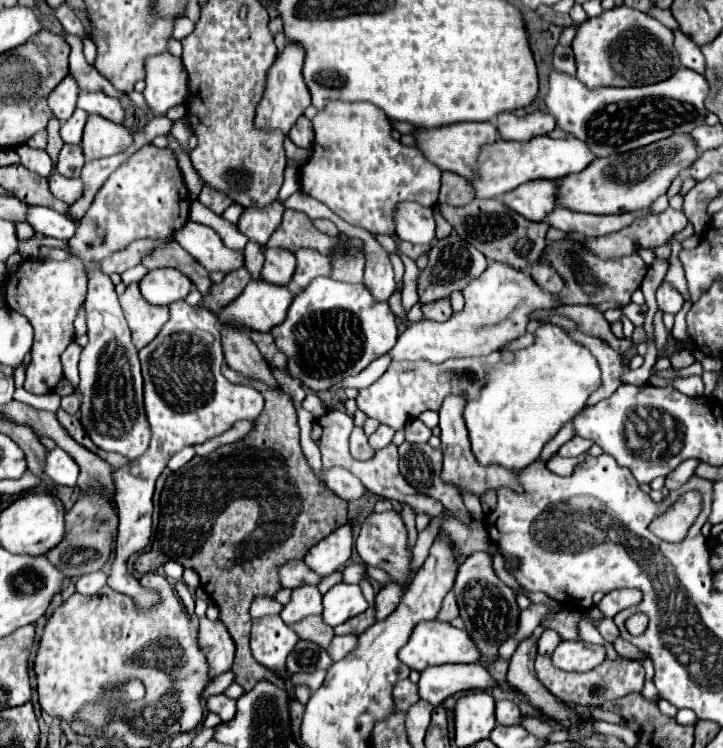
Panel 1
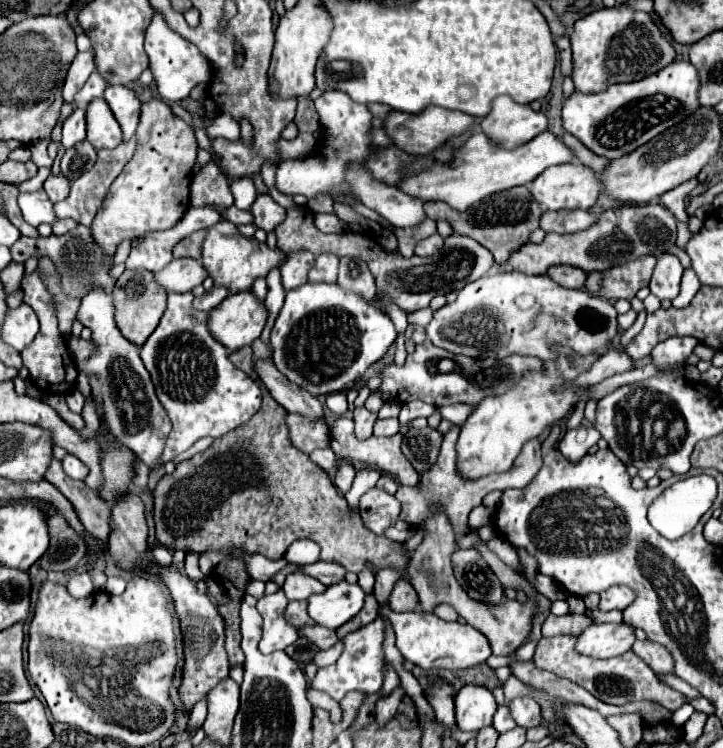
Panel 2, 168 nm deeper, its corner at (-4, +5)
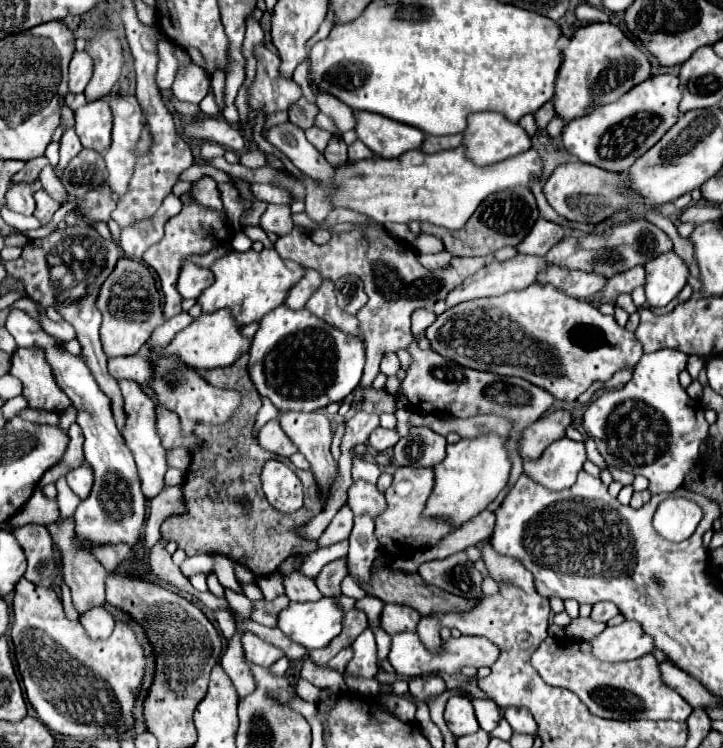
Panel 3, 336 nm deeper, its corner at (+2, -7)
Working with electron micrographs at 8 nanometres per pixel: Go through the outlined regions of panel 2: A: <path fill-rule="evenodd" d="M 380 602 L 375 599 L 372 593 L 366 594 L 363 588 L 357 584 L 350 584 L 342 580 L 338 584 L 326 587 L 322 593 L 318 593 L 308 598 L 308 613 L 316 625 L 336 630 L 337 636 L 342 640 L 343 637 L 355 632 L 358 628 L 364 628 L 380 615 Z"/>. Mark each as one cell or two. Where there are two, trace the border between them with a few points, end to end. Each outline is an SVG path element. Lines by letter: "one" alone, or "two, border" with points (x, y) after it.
A: two, border (366, 594), (364, 603), (358, 612), (336, 631)

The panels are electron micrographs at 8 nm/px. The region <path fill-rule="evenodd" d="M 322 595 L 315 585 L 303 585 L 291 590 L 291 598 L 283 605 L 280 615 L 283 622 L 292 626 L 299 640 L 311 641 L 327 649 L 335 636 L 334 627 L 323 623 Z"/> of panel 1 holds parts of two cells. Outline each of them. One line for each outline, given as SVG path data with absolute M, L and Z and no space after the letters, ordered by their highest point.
M303 585L291 590L291 598L283 605L280 615L283 622L289 626L303 620L308 615L320 615L322 612L322 595L315 585Z
M308 615L303 620L296 621L292 628L299 640L311 641L323 649L327 649L335 636L334 627L323 623L320 615Z

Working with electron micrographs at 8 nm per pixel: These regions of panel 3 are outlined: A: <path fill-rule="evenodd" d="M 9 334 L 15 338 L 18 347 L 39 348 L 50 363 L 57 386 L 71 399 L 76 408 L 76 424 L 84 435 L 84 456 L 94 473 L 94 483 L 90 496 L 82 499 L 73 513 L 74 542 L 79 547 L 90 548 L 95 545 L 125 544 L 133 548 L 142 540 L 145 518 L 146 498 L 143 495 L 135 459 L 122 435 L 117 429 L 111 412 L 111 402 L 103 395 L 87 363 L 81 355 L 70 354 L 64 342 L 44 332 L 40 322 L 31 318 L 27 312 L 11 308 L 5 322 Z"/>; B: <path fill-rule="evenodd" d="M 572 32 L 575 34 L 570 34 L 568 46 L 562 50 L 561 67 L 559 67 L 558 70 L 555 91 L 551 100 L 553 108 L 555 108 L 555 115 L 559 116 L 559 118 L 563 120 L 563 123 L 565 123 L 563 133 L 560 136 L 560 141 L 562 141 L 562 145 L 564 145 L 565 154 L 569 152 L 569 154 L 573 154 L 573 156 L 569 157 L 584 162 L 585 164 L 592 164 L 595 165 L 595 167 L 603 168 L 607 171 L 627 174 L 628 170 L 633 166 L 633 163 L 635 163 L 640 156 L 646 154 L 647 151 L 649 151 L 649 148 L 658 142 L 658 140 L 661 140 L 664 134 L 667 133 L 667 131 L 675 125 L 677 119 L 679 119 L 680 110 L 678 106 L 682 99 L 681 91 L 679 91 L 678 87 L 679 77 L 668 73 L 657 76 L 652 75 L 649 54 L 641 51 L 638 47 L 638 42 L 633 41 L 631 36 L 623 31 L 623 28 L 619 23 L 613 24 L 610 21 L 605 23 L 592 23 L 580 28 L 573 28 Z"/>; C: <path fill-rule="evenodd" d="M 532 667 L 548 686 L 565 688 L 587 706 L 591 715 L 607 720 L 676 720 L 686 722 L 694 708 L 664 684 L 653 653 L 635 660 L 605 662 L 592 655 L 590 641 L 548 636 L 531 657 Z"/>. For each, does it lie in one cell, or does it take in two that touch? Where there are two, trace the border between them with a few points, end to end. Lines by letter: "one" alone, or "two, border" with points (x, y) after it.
A: one
B: two, border (651, 74), (617, 99), (597, 106), (586, 114), (571, 119), (565, 124)
C: one

